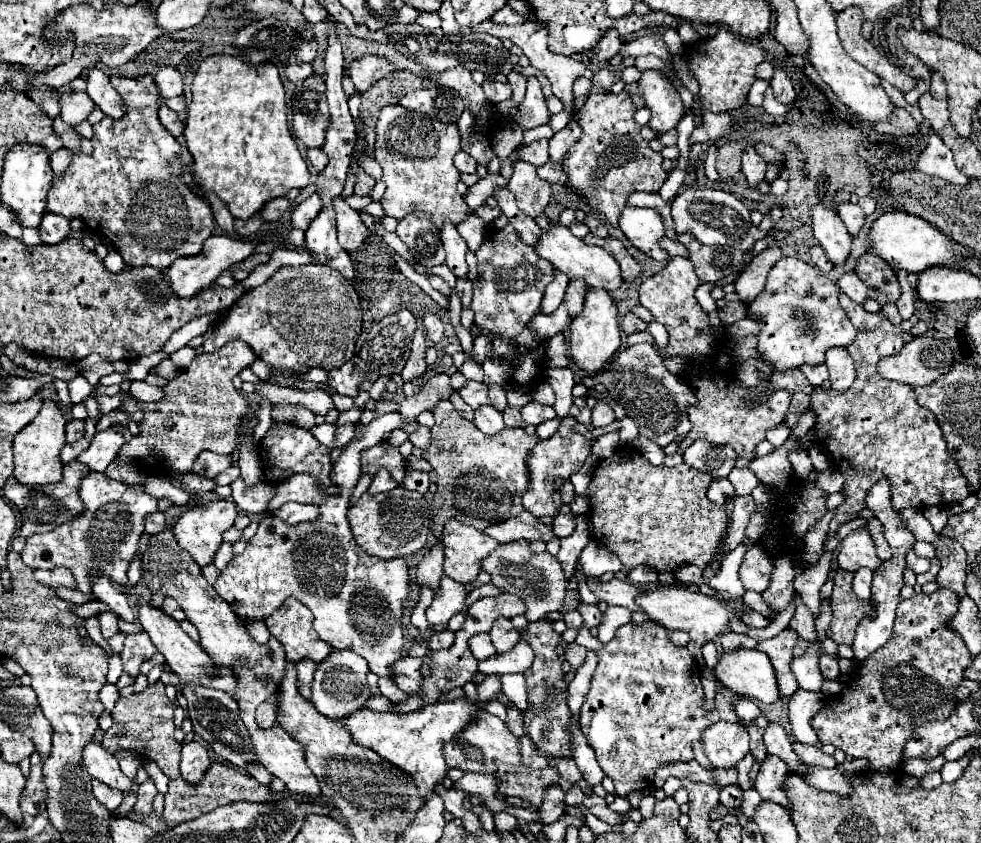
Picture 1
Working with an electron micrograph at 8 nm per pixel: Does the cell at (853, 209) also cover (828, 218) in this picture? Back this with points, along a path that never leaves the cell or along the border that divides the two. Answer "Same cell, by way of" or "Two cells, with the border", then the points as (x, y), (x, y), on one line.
Two cells, with the border (836, 208), (837, 212), (839, 213), (839, 216), (841, 217), (841, 220), (845, 223), (845, 226), (847, 227), (849, 234), (852, 237), (854, 237)

